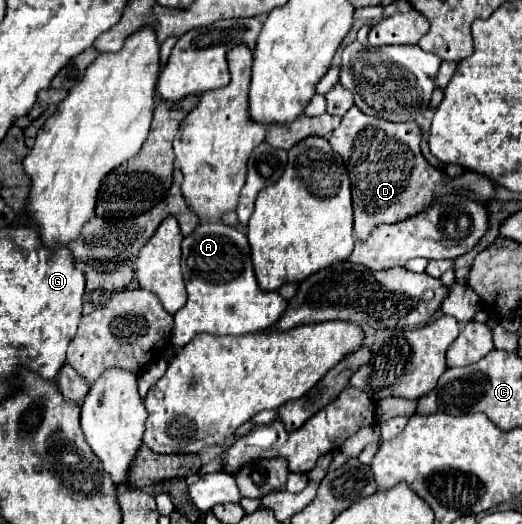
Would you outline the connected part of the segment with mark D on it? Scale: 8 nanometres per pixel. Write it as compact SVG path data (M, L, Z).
M352 107L328 141L348 169L354 203L354 233L360 241L370 237L380 225L398 223L428 211L434 203L432 195L436 193L450 195L454 191L470 191L486 201L492 201L496 195L492 181L482 173L466 169L456 179L450 179L440 169L432 167L420 151L422 129L414 121L390 123L378 117L368 117L358 107Z

